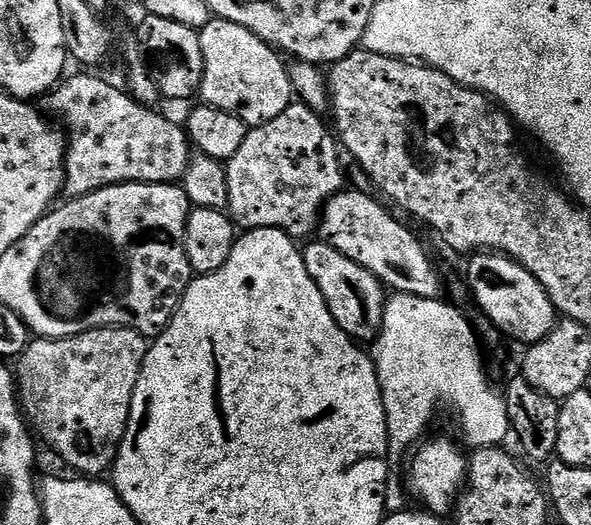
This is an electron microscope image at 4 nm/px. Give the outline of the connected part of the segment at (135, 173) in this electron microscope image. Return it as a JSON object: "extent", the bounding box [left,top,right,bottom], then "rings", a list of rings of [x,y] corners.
{"extent":[50,72,190,198],"rings":[[[80,72],[84,73],[78,74],[77,77],[65,76],[50,93],[53,111],[64,117],[65,123],[68,124],[68,160],[63,192],[73,198],[104,189],[107,185],[124,185],[127,181],[141,181],[147,185],[179,182],[188,170],[190,160],[190,142],[185,126],[175,125],[170,118],[155,113],[158,112],[155,108],[140,105],[123,88],[120,90],[118,86],[111,85],[100,77],[91,77],[88,74],[91,72]]]}

